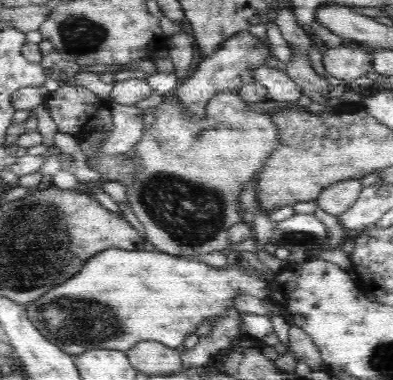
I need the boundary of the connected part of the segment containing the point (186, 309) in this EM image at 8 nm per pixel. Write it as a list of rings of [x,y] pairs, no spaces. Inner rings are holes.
[[[108,249],[102,251],[103,252],[94,255],[93,258],[90,258],[88,262],[85,263],[84,268],[82,268],[74,278],[70,278],[68,282],[64,282],[64,284],[52,288],[50,292],[42,294],[40,300],[36,300],[36,302],[32,302],[32,304],[26,306],[26,312],[28,312],[30,321],[32,321],[32,324],[36,326],[36,329],[44,335],[44,338],[55,343],[56,346],[60,347],[60,350],[71,355],[76,356],[77,354],[82,354],[86,350],[98,349],[126,351],[130,350],[134,344],[144,340],[161,342],[170,348],[176,349],[184,342],[184,340],[186,340],[186,338],[188,338],[188,334],[194,334],[194,332],[196,332],[196,328],[198,328],[202,322],[213,323],[216,322],[216,320],[220,320],[222,316],[226,316],[226,310],[234,306],[234,296],[236,296],[236,294],[250,294],[252,298],[258,298],[260,300],[268,298],[270,294],[268,282],[264,279],[254,277],[254,274],[252,274],[245,264],[238,259],[230,261],[228,268],[226,268],[226,266],[222,268],[213,268],[212,266],[208,266],[208,264],[204,264],[204,262],[198,262],[198,260],[175,257],[174,255],[165,254],[158,250]]]

